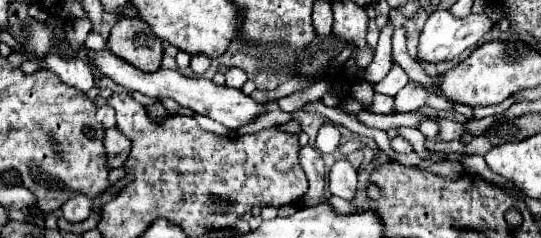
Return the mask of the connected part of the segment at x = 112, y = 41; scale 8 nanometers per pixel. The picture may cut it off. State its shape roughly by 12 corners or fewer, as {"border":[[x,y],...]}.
{"border":[[122,17],[106,43],[118,57],[152,73],[162,41],[142,19]]}

